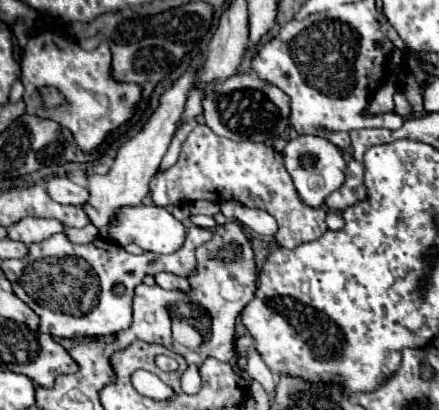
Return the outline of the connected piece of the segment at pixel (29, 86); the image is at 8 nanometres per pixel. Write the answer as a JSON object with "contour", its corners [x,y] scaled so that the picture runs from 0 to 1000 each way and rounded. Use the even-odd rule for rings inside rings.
{"contour":[[[105,68],[91,88],[96,93],[64,98],[50,141],[59,273],[87,288],[118,288],[141,312],[159,317],[173,356],[191,376],[214,376],[246,327],[296,298],[323,239],[323,210],[260,195],[251,161],[255,132],[241,100],[230,100],[219,122],[196,127],[164,107],[132,68]],[[82,210],[128,210],[155,239],[155,249],[164,249],[164,268],[155,268],[155,278],[118,278],[118,268],[100,268],[91,259],[91,239],[82,239]]]}

